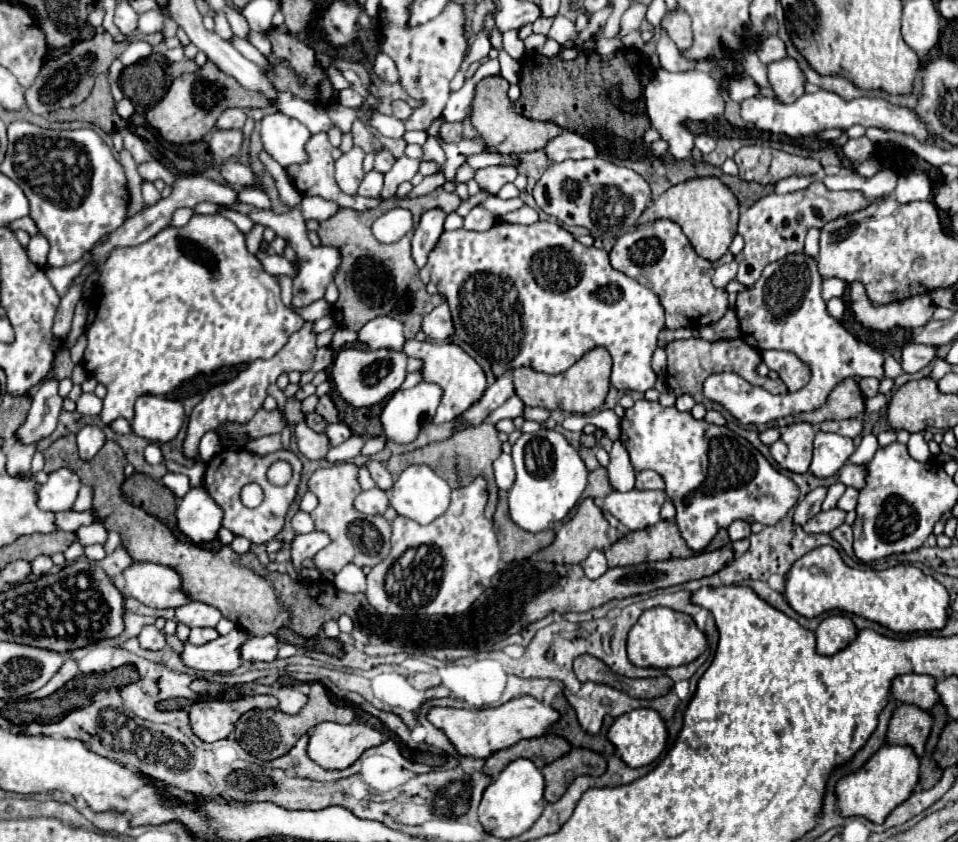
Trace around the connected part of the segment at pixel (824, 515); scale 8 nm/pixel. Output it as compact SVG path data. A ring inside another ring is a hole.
M833 508L829 512L819 512L817 516L813 516L807 524L803 524L803 530L807 534L829 534L835 528L839 528L845 522L845 512L839 508Z

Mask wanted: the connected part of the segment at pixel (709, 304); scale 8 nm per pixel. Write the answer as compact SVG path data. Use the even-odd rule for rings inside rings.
M671 220L641 224L635 232L617 238L609 258L615 270L621 270L657 294L665 308L667 328L701 328L717 322L727 312L727 292L711 284L713 264L695 254L681 226Z

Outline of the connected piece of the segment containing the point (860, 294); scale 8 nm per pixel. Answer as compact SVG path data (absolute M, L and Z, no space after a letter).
M853 282L851 284L851 310L855 312L857 320L871 330L885 332L895 326L915 330L915 328L925 326L933 318L935 304L929 298L929 294L921 294L905 302L873 306L869 298L865 296L865 290L861 288L861 284Z

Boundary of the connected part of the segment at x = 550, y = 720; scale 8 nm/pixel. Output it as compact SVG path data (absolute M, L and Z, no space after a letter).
M533 696L515 698L497 708L481 708L481 710L455 710L455 708L431 708L427 714L429 722L447 734L461 756L489 758L493 752L509 748L519 740L541 738L561 716L555 708L545 706Z

